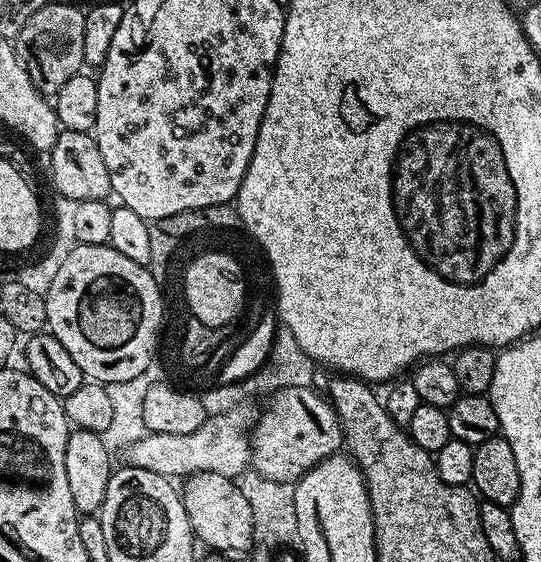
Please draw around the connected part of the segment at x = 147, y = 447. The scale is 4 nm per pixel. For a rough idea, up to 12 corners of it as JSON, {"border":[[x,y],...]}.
{"border":[[241,402],[190,434],[141,436],[128,467],[235,480],[259,410]]}

